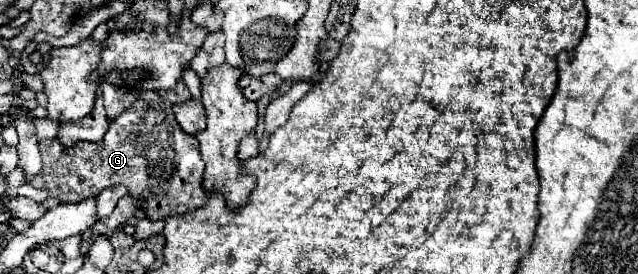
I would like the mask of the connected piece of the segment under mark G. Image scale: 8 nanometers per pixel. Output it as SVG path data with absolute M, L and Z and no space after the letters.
M146 93L142 101L130 113L124 113L118 117L118 121L112 121L104 139L100 143L88 143L82 141L74 145L72 149L66 149L58 145L58 139L42 141L40 143L40 155L42 155L42 173L30 181L36 189L46 191L48 197L58 199L60 203L80 203L84 199L96 197L98 191L110 187L110 185L126 185L128 195L142 195L144 203L140 205L140 215L150 221L164 221L168 215L186 213L190 209L200 209L208 201L208 193L202 187L204 177L204 161L198 151L198 141L192 135L182 133L178 129L178 123L172 113L172 105L166 105L158 93Z

